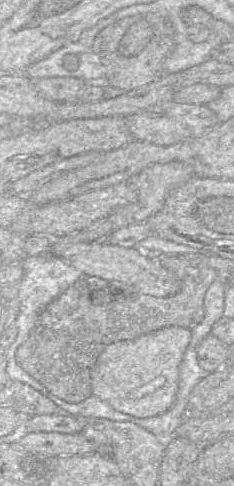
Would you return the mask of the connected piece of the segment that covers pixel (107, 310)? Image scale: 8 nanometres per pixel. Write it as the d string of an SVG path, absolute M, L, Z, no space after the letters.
M159 255L150 258L156 259L179 278L181 288L175 295L154 297L124 283L82 275L40 314L27 340L16 351L19 366L55 396L68 403L80 403L92 395L92 370L109 344L132 340L168 326L192 330L203 319L205 293L217 278L218 271L206 265L191 263L181 255Z

